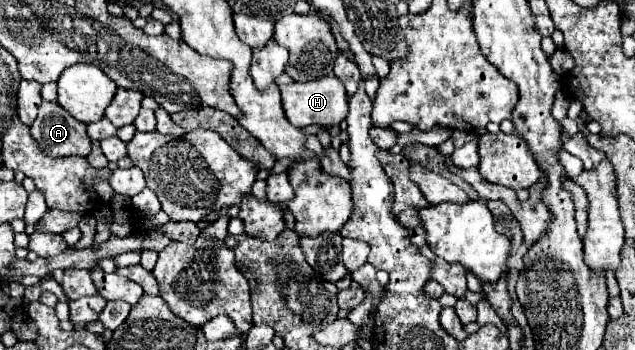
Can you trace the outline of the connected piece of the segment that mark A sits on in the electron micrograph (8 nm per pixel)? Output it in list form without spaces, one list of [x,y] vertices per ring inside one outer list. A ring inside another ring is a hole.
[[[43,102],[39,106],[39,116],[31,124],[31,136],[51,158],[87,158],[91,152],[91,138],[87,136],[85,124],[77,122],[59,104]]]

